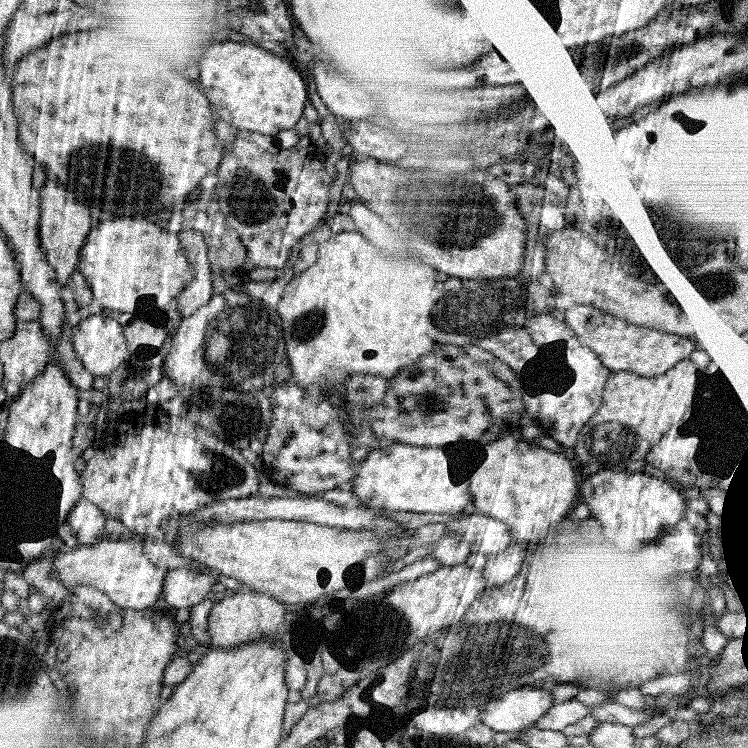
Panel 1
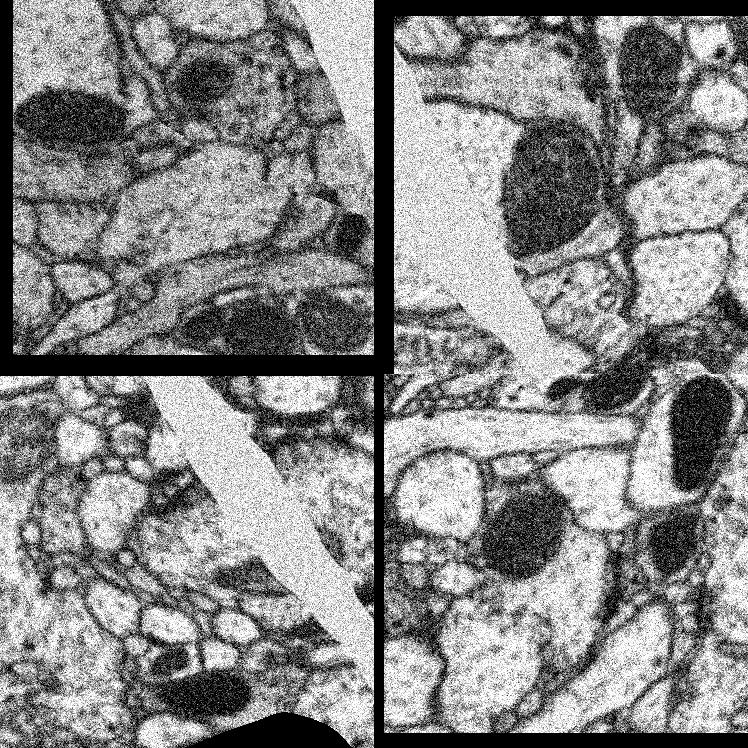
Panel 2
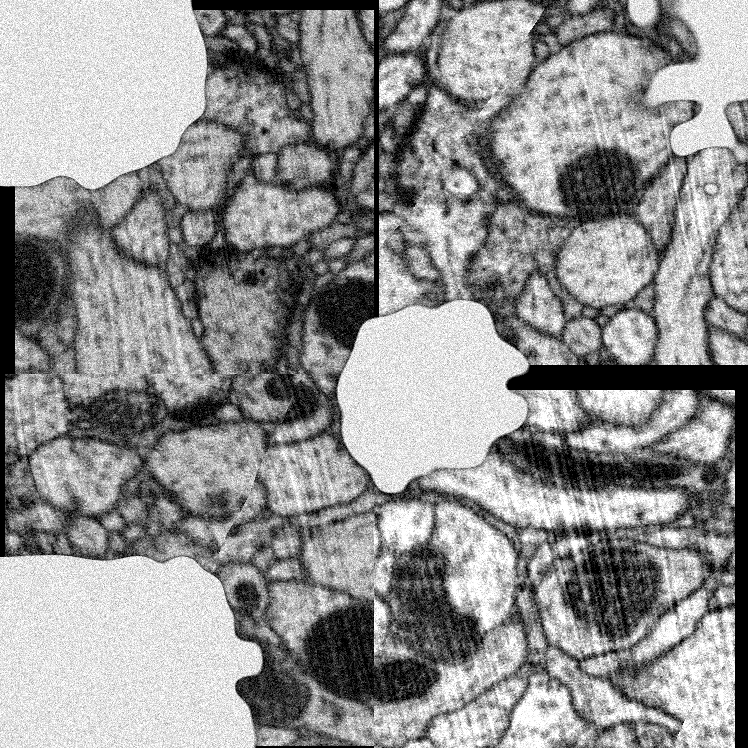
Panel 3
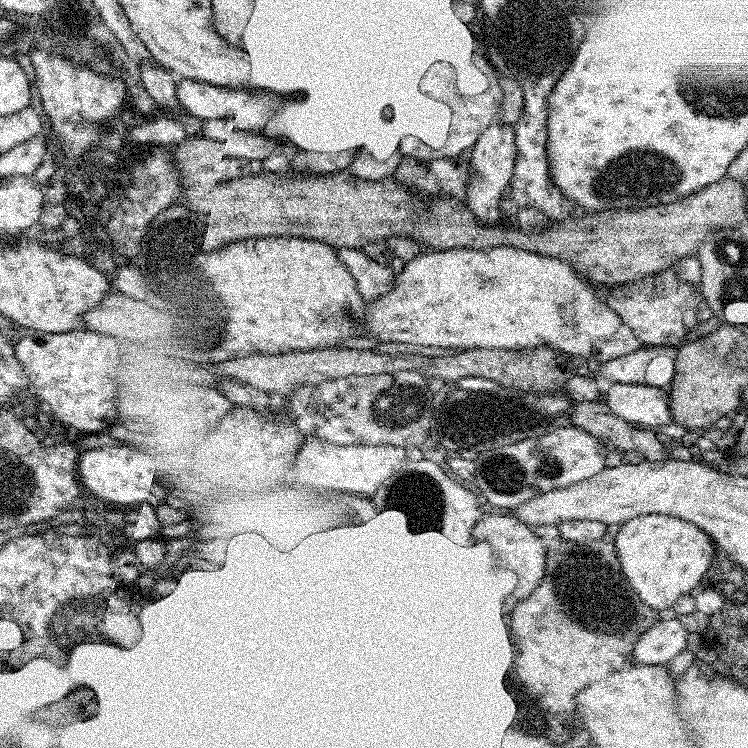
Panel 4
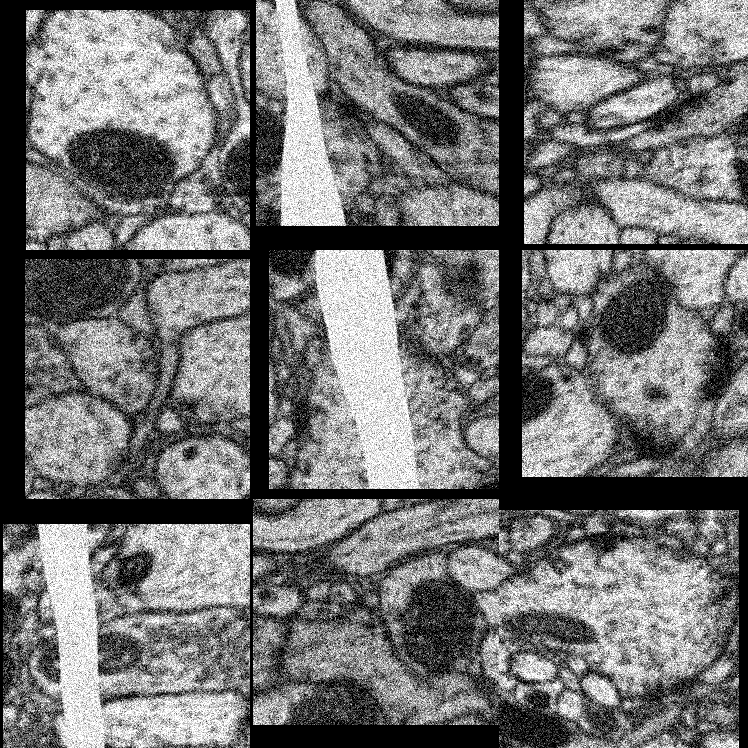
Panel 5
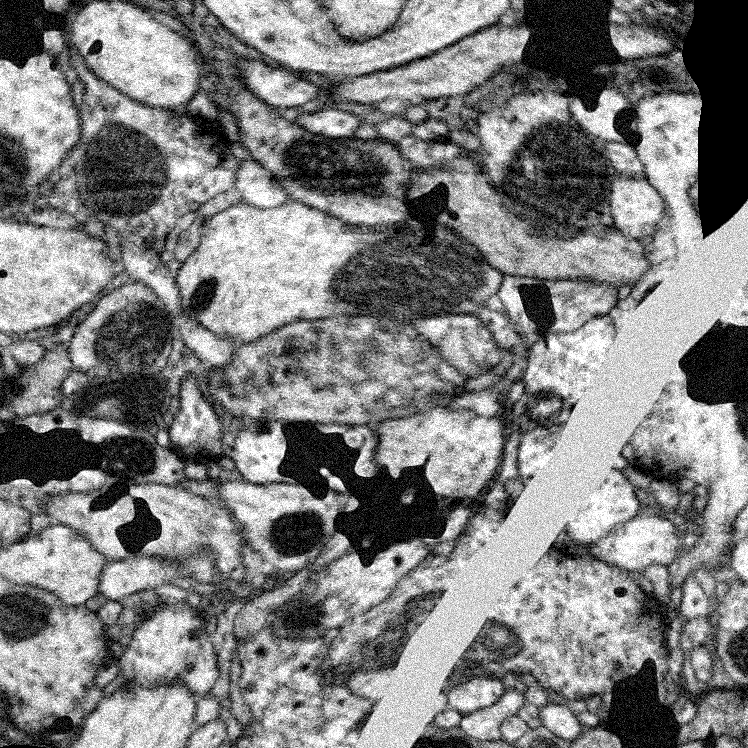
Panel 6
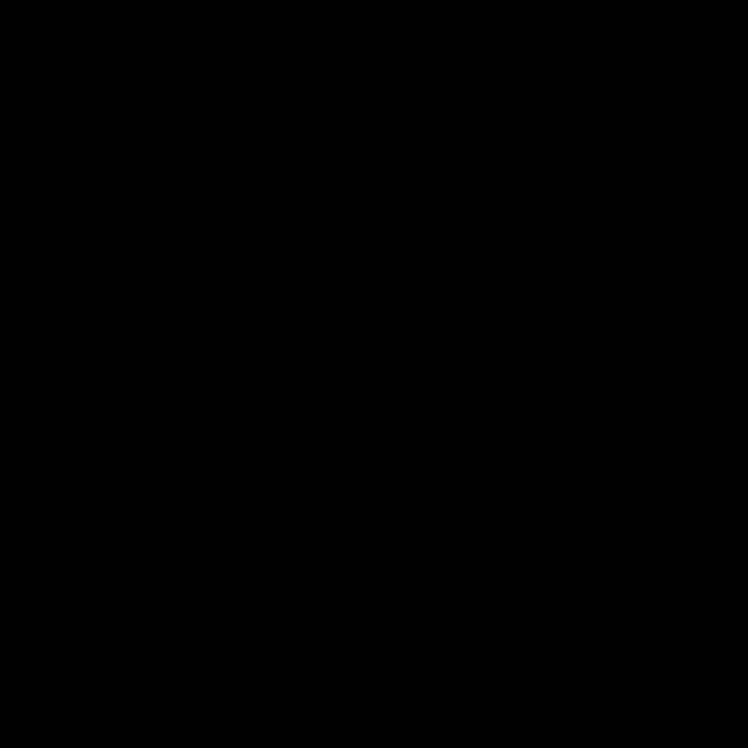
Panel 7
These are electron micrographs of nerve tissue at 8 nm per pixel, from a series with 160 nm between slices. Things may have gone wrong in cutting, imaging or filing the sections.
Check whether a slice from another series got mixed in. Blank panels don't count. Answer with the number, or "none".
none

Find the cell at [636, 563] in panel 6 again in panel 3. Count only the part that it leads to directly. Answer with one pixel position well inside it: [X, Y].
[88, 537]

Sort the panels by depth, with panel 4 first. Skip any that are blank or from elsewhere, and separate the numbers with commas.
4, 2, 5, 6, 1, 3

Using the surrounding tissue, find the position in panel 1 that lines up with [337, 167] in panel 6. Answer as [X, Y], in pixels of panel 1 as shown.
[424, 191]

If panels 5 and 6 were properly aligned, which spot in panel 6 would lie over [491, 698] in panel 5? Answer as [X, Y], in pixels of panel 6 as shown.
[617, 240]

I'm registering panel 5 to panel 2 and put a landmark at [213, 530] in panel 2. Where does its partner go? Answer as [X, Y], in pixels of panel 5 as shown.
[584, 588]

